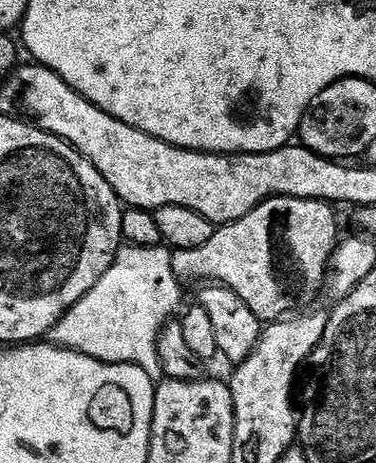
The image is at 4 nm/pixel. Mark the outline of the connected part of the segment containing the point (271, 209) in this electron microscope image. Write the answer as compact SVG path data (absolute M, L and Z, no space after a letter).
M271 197L269 201L262 205L257 205L252 212L244 215L244 219L233 221L227 225L219 225L214 230L212 239L208 239L208 243L204 243L204 247L196 247L195 249L176 249L172 252L172 267L174 274L178 276L178 280L183 283L189 281L198 281L197 283L210 282L219 285L226 285L232 291L236 291L236 295L240 295L240 299L244 299L244 303L248 303L248 307L252 307L252 311L256 311L256 315L264 323L273 323L281 321L297 305L306 305L322 288L326 285L326 272L330 269L330 260L334 257L334 248L338 245L338 217L334 214L335 206L328 201L317 201L316 199L296 199L295 197Z

